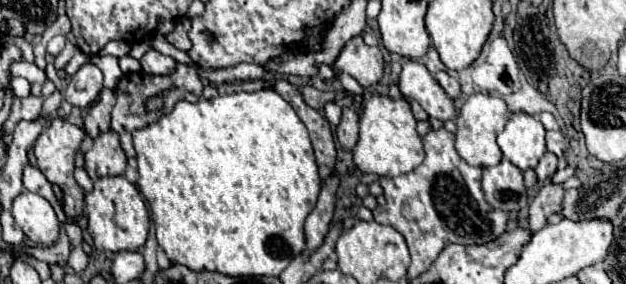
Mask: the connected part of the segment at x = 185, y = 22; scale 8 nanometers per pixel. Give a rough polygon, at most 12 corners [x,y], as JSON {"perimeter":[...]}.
{"perimeter":[[180,18],[168,40],[178,50],[188,52],[192,42],[188,38],[190,20]]}

